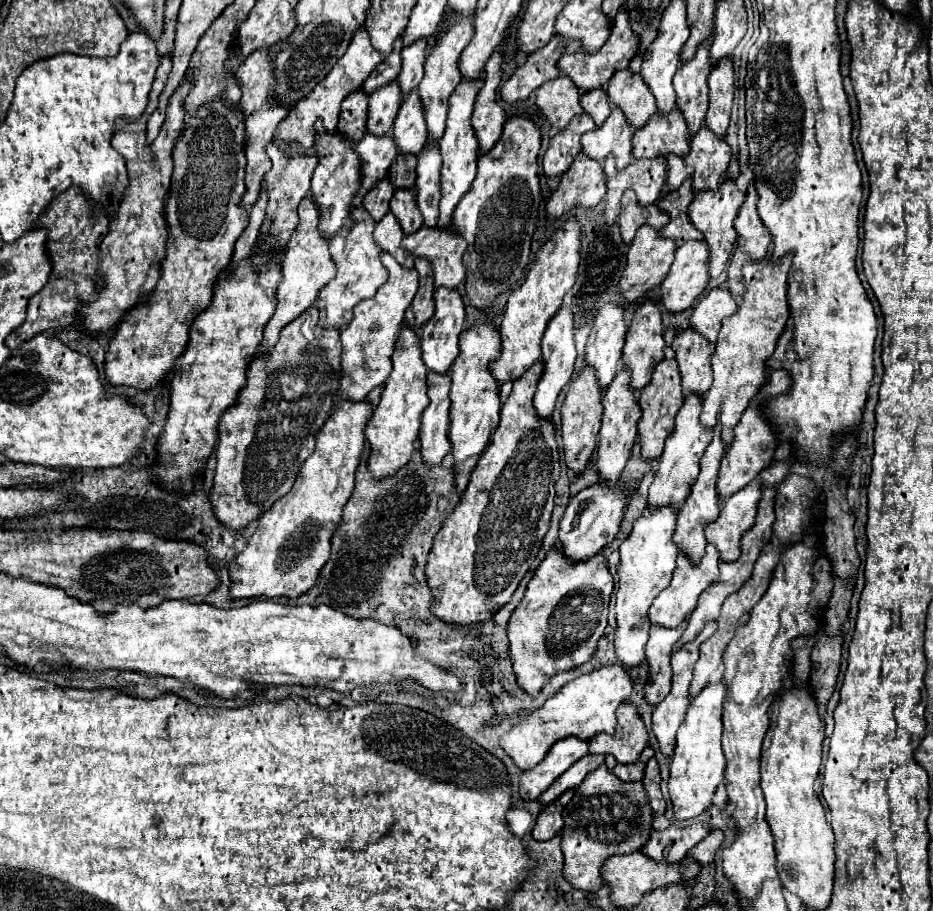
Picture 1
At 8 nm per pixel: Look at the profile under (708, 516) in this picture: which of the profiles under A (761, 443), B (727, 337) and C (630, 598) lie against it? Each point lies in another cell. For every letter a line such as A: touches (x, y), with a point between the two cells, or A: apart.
A: touches (717, 477)
B: touches (720, 436)
C: touches (673, 533)

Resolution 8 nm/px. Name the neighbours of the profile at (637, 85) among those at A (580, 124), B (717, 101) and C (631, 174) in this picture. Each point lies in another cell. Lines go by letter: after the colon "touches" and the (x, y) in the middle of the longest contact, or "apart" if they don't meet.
A: apart
B: apart
C: apart

